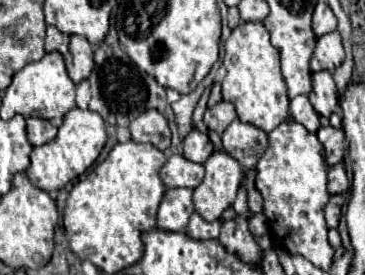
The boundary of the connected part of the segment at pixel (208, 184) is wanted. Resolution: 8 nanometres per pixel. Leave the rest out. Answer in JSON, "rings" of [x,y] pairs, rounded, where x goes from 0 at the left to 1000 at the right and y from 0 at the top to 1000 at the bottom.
{"rings":[[[586,549],[564,578],[559,607],[559,658],[532,687],[532,753],[553,796],[586,804],[603,796],[608,767],[641,738],[668,615],[619,549]]]}

